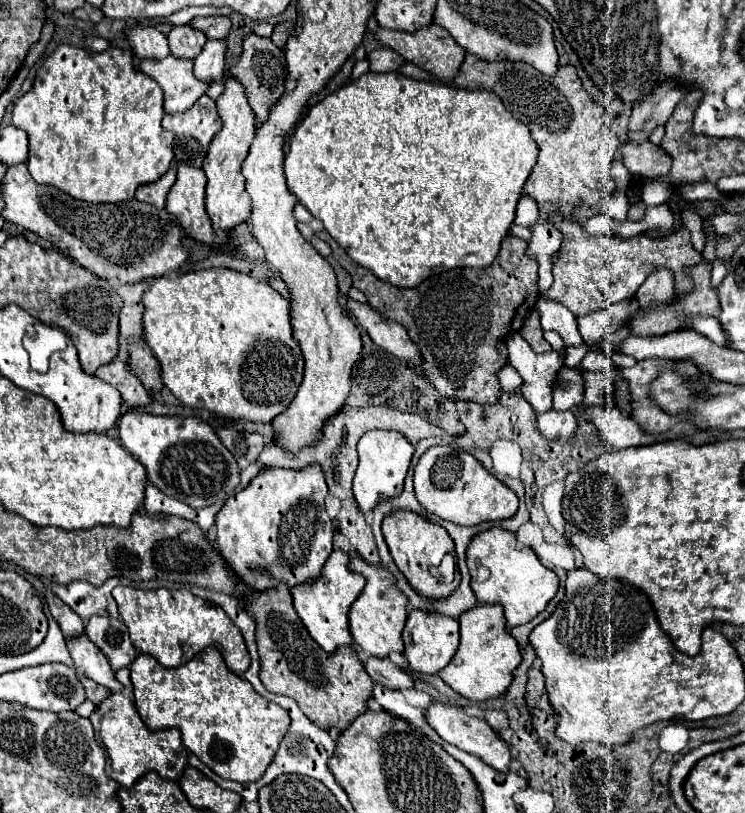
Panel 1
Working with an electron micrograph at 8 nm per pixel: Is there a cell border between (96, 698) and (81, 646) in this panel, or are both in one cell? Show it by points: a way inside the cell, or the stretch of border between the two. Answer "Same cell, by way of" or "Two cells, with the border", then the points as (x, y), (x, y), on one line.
Two cells, with the border (80, 673), (83, 673), (88, 679), (92, 679), (92, 681), (108, 688), (111, 692)

